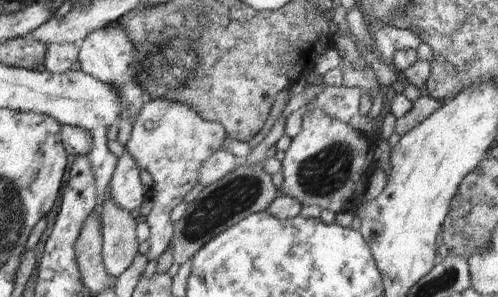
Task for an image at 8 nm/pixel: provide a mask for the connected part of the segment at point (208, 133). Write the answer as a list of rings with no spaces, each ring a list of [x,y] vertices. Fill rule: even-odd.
[[[153,98],[143,104],[137,120],[133,122],[131,138],[124,144],[124,148],[133,156],[140,170],[147,170],[153,177],[149,191],[153,209],[146,221],[150,228],[149,252],[146,254],[149,261],[157,260],[167,250],[173,236],[171,212],[199,184],[197,172],[201,164],[220,150],[227,135],[219,122],[203,120],[193,108],[181,102]]]

